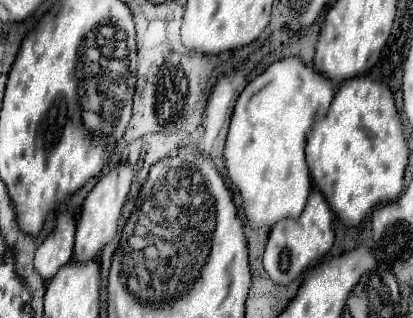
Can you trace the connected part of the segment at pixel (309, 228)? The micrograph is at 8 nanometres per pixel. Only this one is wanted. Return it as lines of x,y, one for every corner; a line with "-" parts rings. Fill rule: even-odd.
314,189
298,219
284,219
272,227
262,263
274,283
278,283
278,285
292,283
302,271
306,271
312,263
316,263
320,257
324,257
330,251
330,247
334,243
332,217
334,215
332,215
332,209
330,209
326,197
318,189

